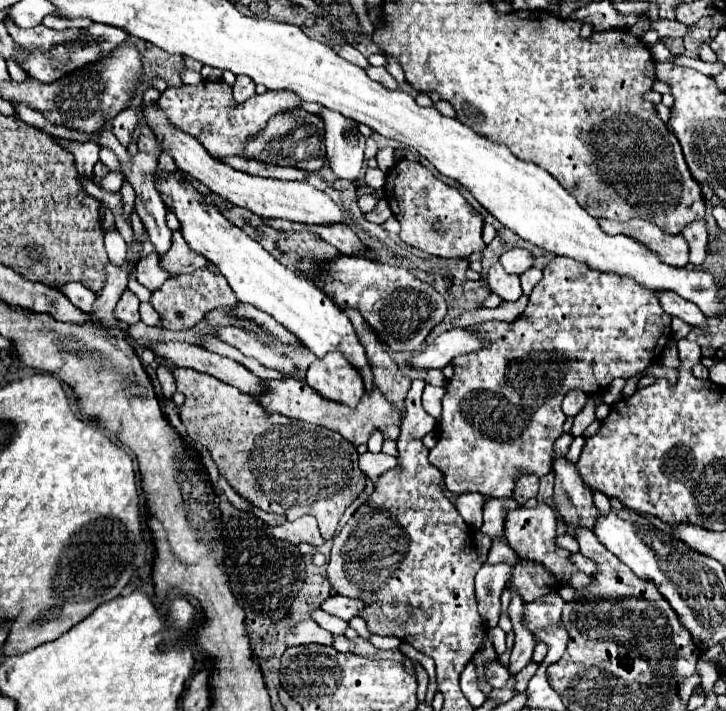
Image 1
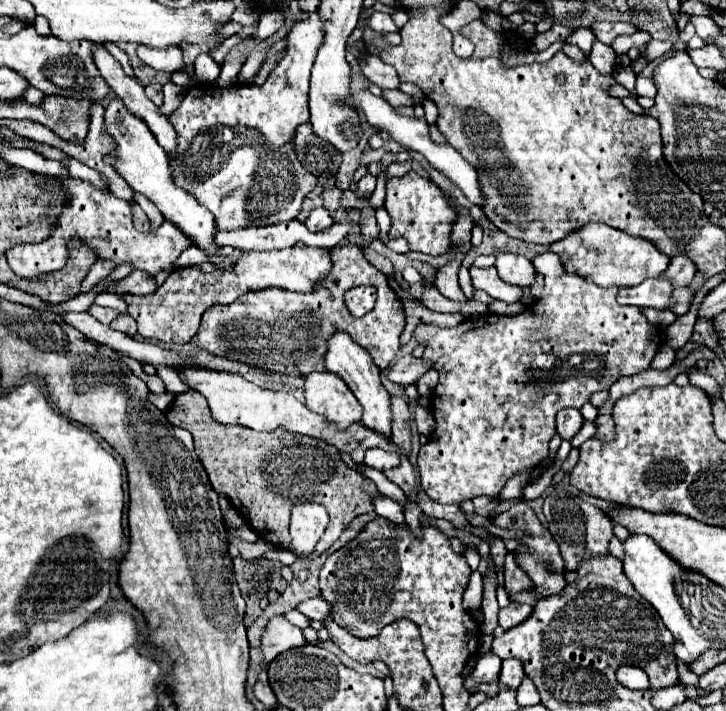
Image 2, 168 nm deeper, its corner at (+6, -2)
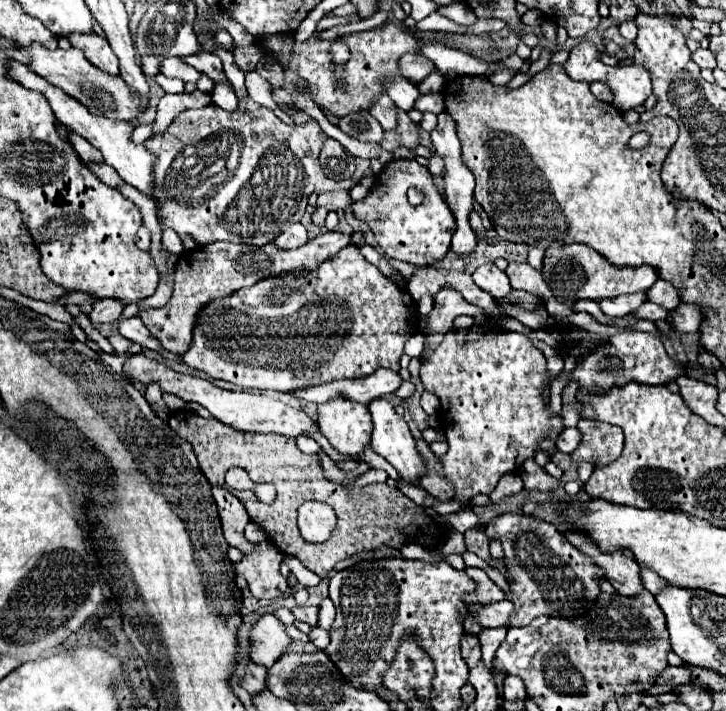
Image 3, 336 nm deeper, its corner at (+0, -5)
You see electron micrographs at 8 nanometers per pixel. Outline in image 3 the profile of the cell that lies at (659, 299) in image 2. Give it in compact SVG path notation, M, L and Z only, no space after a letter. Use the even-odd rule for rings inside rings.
M633 293L633 295L621 295L615 299L603 299L599 301L599 307L605 315L611 317L623 317L633 313L637 307L641 307L647 301L647 293Z

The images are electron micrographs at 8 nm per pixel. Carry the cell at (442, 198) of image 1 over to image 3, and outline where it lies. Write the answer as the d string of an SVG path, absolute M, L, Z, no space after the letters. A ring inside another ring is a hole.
M393 159L377 177L369 195L353 203L353 213L369 225L369 229L375 233L379 247L383 247L385 255L391 259L423 267L441 261L451 247L455 217L449 207L445 207L445 201L435 189L427 167L421 167L415 159ZM409 187L417 187L423 191L423 205L413 207L407 201Z

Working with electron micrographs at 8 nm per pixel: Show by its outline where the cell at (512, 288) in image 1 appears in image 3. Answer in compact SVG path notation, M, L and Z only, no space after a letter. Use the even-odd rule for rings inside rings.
M485 263L485 265L477 267L477 269L473 271L473 281L475 281L481 289L489 291L495 299L507 297L507 295L513 291L511 285L509 285L507 275L505 275L501 269L497 269L495 263Z

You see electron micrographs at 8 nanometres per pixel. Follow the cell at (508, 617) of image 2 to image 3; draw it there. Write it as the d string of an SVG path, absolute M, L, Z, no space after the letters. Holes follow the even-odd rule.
M509 599L491 603L481 607L477 619L483 627L507 627L509 625L509 617L513 615L513 603Z

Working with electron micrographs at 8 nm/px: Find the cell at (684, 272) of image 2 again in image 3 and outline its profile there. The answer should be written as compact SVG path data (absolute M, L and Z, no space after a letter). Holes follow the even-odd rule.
M657 279L657 283L651 289L647 289L647 299L657 305L663 305L665 309L675 309L681 303L679 289L665 279Z

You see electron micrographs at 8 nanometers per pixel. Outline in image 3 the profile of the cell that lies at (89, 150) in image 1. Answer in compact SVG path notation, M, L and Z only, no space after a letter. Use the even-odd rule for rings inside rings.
M195 89L193 93L179 93L179 95L169 95L165 93L159 99L157 105L157 119L153 125L153 133L161 133L167 129L169 121L173 121L173 117L185 109L199 109L203 105L211 103L211 95L203 93L199 89Z

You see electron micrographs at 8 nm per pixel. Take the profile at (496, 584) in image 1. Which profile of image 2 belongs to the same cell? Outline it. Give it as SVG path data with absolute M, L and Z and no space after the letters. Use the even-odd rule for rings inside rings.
M495 538L495 542L491 544L491 556L493 556L493 560L495 560L495 564L497 564L499 568L503 568L503 558L505 558L505 554L507 554L507 550L505 550L503 542L501 542L499 538Z

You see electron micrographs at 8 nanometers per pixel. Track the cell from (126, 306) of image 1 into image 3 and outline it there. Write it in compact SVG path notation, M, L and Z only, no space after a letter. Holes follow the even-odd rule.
M113 335L109 337L109 343L115 347L115 353L129 353L129 355L135 355L135 353L141 353L143 347L125 339L123 335Z

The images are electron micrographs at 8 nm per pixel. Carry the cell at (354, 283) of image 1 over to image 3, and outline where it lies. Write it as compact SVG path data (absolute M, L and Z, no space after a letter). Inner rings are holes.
M327 231L307 245L293 249L293 251L277 251L277 247L263 245L263 247L253 247L253 245L237 245L237 243L209 243L201 247L201 251L187 251L181 253L177 271L175 271L175 291L173 297L165 307L159 309L145 309L141 313L141 321L145 327L151 331L151 335L161 343L165 351L171 351L175 355L185 355L191 347L193 341L193 325L199 315L199 311L215 301L215 299L225 299L231 297L235 291L255 285L257 281L265 277L277 277L285 273L311 273L315 271L325 259L333 257L341 247L349 245L351 237L337 233L337 231Z

